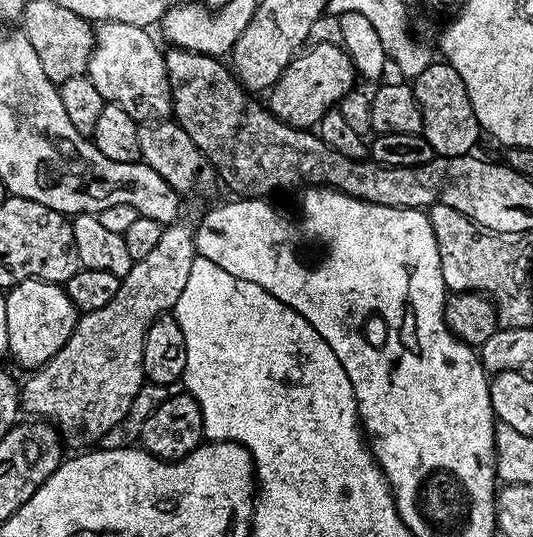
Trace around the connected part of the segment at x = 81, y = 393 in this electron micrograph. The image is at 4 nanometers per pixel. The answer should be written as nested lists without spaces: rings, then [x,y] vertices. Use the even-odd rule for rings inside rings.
[[[173,222],[167,225],[167,227],[165,227],[164,233],[162,234],[162,238],[158,238],[158,243],[154,245],[154,251],[152,251],[151,254],[146,254],[146,258],[142,258],[141,260],[135,261],[135,263],[133,263],[132,265],[132,269],[130,270],[130,274],[126,274],[125,276],[122,277],[120,281],[120,289],[118,290],[118,294],[114,294],[113,300],[108,305],[102,306],[102,310],[94,310],[93,312],[83,313],[83,315],[81,315],[79,319],[77,319],[76,325],[74,326],[74,330],[72,331],[72,333],[70,334],[70,338],[66,342],[66,346],[62,346],[62,350],[58,350],[58,354],[54,354],[54,358],[50,358],[50,362],[46,362],[44,365],[42,365],[41,368],[35,369],[35,371],[33,371],[31,375],[29,375],[32,377],[30,377],[29,380],[25,382],[25,384],[22,384],[22,387],[20,388],[21,409],[23,409],[25,413],[28,411],[29,414],[32,415],[29,417],[39,418],[41,421],[51,422],[53,425],[55,425],[55,427],[58,429],[62,437],[63,443],[67,445],[67,447],[69,444],[70,447],[76,448],[72,450],[84,450],[87,449],[89,446],[99,445],[100,439],[102,439],[103,436],[106,434],[106,430],[110,430],[110,426],[118,426],[118,422],[122,422],[122,418],[126,414],[126,410],[130,410],[130,402],[134,402],[134,398],[138,394],[138,390],[146,382],[146,377],[144,374],[144,363],[142,362],[142,350],[144,349],[144,343],[146,342],[146,334],[150,330],[150,326],[154,323],[154,321],[156,321],[156,319],[158,319],[159,316],[171,313],[173,309],[175,309],[176,303],[178,302],[178,298],[182,298],[182,290],[186,286],[186,278],[190,278],[190,266],[194,266],[194,258],[197,256],[196,237],[194,235],[193,225],[190,226],[188,224],[180,224],[180,223],[181,222]]]

